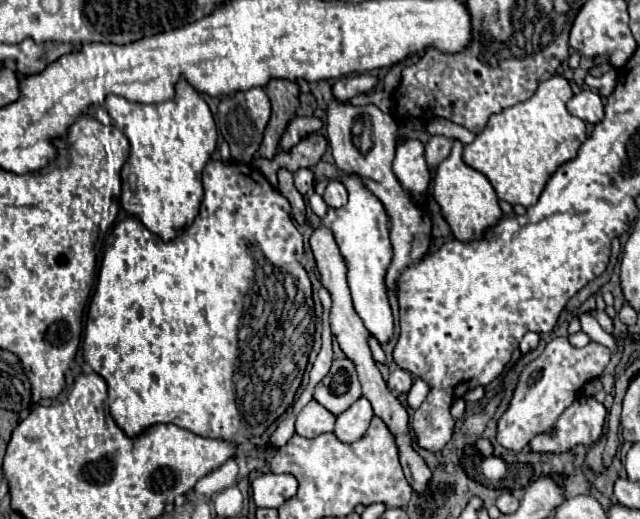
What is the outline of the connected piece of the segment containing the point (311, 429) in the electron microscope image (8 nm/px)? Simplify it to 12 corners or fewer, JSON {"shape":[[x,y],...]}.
{"shape":[[308,402],[296,420],[296,434],[316,438],[334,430],[336,416]]}

